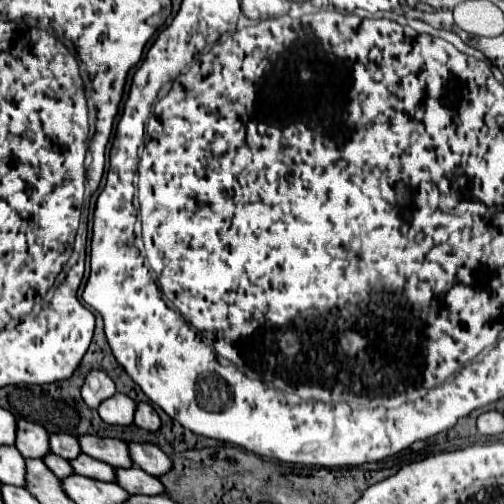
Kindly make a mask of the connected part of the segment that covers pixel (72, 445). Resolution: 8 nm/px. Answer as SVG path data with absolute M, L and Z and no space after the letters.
M51 434L51 452L65 458L65 460L75 460L81 454L81 446L75 436L69 434Z

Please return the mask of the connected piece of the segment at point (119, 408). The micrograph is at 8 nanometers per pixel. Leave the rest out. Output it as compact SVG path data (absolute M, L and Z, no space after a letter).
M115 394L113 398L105 400L101 406L99 406L99 416L103 422L107 424L121 424L121 426L129 426L133 424L133 416L135 416L135 408L137 408L137 402L131 400L129 396L125 394Z

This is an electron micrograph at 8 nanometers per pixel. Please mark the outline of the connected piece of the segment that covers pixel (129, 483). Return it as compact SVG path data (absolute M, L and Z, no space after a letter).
M119 468L117 470L117 484L121 488L125 488L129 494L165 494L163 490L163 484L159 482L159 478L153 478L151 474L143 472L141 468L129 468L129 470L123 470Z

